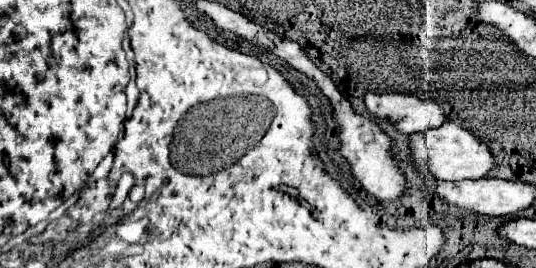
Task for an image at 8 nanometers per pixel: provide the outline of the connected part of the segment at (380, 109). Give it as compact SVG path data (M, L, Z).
M365 94L365 104L371 114L387 118L397 130L405 134L425 132L429 128L439 128L447 122L447 114L433 100L421 100L411 94Z

